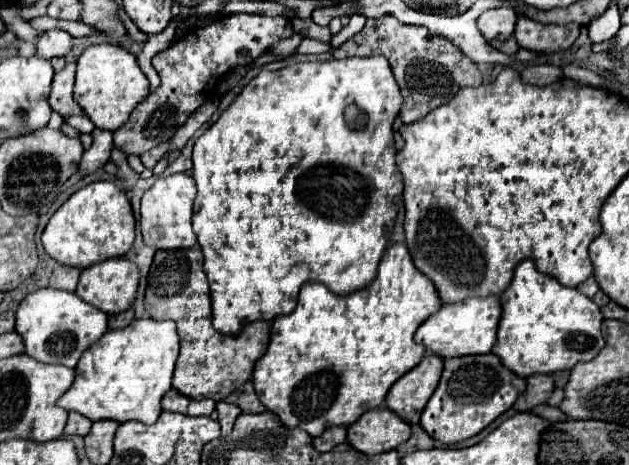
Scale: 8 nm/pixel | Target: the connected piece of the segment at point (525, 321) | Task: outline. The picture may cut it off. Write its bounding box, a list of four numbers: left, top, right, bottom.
[491,258,605,378]

